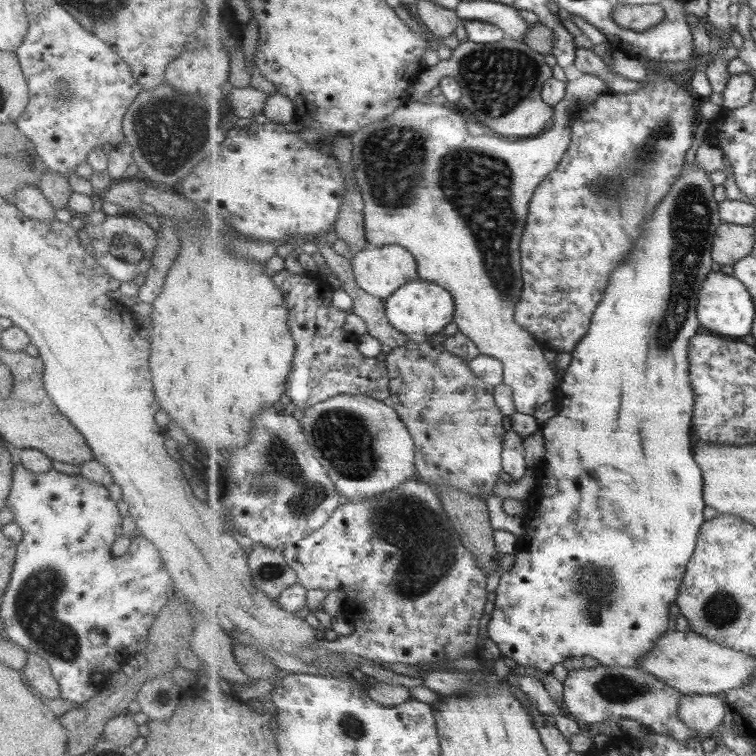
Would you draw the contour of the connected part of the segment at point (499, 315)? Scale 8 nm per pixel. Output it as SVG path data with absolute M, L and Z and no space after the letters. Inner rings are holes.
M583 74L575 80L568 81L566 84L566 97L555 107L552 127L543 132L538 137L526 139L506 138L499 134L493 136L471 136L467 130L467 122L461 114L455 114L449 110L449 106L445 106L441 100L441 104L435 102L425 102L421 104L419 101L408 100L406 104L397 107L393 115L387 117L383 122L377 122L367 126L351 135L353 148L352 161L356 164L356 177L360 184L364 199L365 199L365 224L366 237L370 246L385 247L390 244L399 244L403 248L408 248L409 252L413 253L418 263L418 273L423 281L432 281L448 289L456 299L456 312L454 322L458 326L458 330L466 334L476 345L481 349L483 355L487 355L504 364L504 383L508 384L514 390L514 399L516 409L523 414L535 414L539 406L547 404L549 400L553 401L556 396L557 386L560 386L557 380L552 363L545 360L543 356L543 345L539 343L536 337L531 336L526 328L521 328L520 324L516 323L515 310L519 300L521 300L521 292L523 292L523 278L521 278L521 254L519 254L519 244L523 240L523 232L527 226L527 214L529 214L529 202L535 194L535 190L544 182L545 178L555 171L561 159L564 158L568 151L569 145L573 140L573 123L579 119L581 112L587 108L592 102L595 102L602 94L613 92L610 90L608 82L596 74Z

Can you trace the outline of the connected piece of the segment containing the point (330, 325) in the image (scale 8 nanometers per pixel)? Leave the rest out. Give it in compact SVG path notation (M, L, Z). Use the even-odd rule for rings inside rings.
M283 269L272 274L271 277L280 291L284 293L285 305L289 309L289 328L291 328L296 341L296 355L286 392L294 406L301 408L301 410L307 410L311 406L333 398L333 396L357 394L357 392L369 392L369 396L377 396L377 400L385 400L387 403L387 400L392 397L392 392L390 391L391 380L389 372L387 372L386 361L381 362L377 358L365 356L358 349L359 337L345 331L343 326L345 326L347 312L339 310L331 302L335 288L325 281L317 282L315 280L315 282L311 282L311 278L306 276L305 272L291 273Z

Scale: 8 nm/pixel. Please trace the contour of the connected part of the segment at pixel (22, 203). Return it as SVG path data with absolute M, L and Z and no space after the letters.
M22 186L15 193L14 204L19 212L33 220L51 220L54 208L47 202L37 186Z

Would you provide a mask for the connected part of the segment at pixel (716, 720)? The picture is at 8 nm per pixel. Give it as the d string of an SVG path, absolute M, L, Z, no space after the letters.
M684 695L680 715L687 726L699 731L700 737L707 738L711 737L713 729L723 724L728 708L723 696Z

